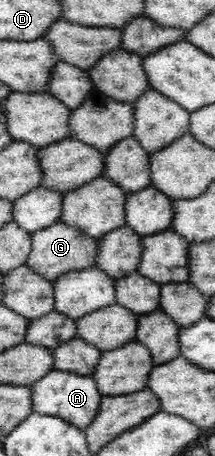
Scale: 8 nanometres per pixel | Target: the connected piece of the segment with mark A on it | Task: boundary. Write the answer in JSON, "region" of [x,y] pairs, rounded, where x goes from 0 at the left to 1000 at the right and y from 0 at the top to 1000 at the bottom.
{"region":[[[256,807],[223,814],[219,822],[205,822],[177,838],[153,838],[140,853],[149,853],[149,901],[279,914],[377,943],[391,943],[447,912],[474,868],[423,822],[367,822]]]}

